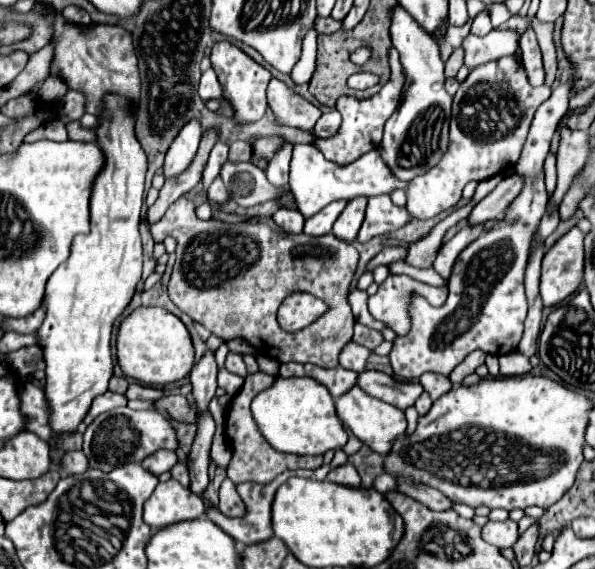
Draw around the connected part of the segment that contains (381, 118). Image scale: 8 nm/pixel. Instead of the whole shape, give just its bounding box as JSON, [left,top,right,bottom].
[314,49,404,165]

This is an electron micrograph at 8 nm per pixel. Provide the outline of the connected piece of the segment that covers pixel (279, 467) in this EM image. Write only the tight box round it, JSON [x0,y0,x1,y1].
[226,373,322,485]

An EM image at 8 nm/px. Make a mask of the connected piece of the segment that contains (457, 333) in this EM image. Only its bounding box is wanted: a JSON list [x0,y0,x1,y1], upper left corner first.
[390,81,572,381]

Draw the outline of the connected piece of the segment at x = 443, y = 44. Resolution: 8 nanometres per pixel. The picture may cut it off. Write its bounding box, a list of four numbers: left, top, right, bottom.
[438,21,472,61]

